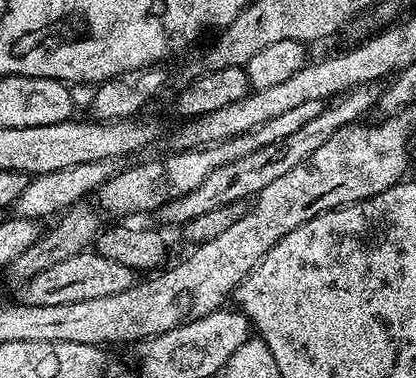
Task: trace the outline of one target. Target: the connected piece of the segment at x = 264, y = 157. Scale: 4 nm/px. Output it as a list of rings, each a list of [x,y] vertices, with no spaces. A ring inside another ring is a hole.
[[[375,81],[362,83],[348,91],[343,91],[325,106],[324,111],[318,117],[313,117],[307,125],[302,125],[302,129],[290,133],[290,137],[282,141],[274,141],[246,157],[238,157],[238,161],[230,161],[230,165],[218,165],[218,169],[214,169],[214,173],[210,173],[210,177],[206,177],[206,181],[202,181],[202,185],[194,189],[194,193],[186,193],[186,197],[174,197],[174,201],[161,207],[158,218],[164,223],[183,225],[194,221],[194,217],[202,217],[202,213],[210,213],[219,207],[229,207],[231,203],[243,204],[244,199],[251,200],[259,195],[262,189],[266,189],[270,181],[275,181],[277,177],[290,173],[290,169],[306,161],[310,153],[314,153],[314,149],[326,145],[326,141],[330,141],[330,137],[334,137],[338,129],[363,120],[367,116],[364,114],[371,107],[375,108],[379,104],[381,90],[381,84]]]

